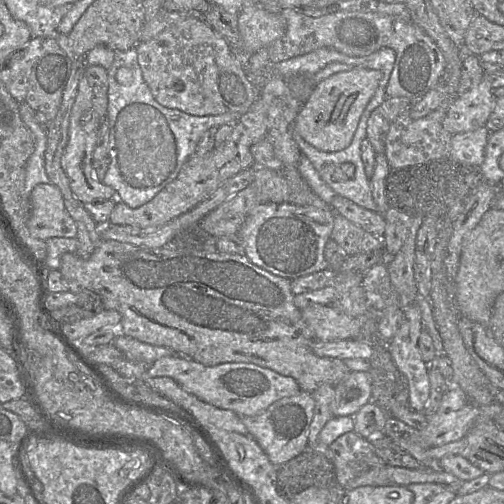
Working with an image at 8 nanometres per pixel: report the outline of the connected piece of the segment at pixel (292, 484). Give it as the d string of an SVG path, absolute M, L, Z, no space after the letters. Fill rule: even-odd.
M309 447L300 455L277 466L277 491L288 500L310 487L329 489L335 484L333 462Z

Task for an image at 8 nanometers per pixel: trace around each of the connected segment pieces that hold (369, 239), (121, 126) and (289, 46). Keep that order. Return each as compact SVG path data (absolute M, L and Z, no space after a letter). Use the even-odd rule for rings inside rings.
M336 213L331 239L339 244L347 256L384 249L382 238L366 232Z
M136 46L127 51L114 51L115 59L108 69L108 107L105 121L109 127L110 165L103 183L117 192L117 199L131 208L149 202L179 174L184 163L195 153L203 134L212 127L235 125L242 115L225 113L220 115L194 116L177 109L160 105L145 83L138 64Z
M283 9L287 29L283 37L268 47L268 55L273 64L287 61L320 48L333 48L352 57L373 54L382 48L391 48L396 54L394 69L389 78L387 98L405 97L418 101L440 81L445 69L445 58L435 42L413 22L403 22L395 18L373 12L343 11L313 18L296 10Z

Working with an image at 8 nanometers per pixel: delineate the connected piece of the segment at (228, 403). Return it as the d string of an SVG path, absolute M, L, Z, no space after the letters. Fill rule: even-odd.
M164 356L148 367L148 377L170 377L185 391L218 408L235 412L240 417L255 416L285 397L297 395L301 389L292 377L253 363L229 362L206 366L184 356Z

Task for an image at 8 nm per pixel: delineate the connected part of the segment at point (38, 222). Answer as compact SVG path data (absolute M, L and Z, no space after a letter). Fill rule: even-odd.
M52 183L38 184L30 194L30 234L40 240L75 238L77 226L65 208L61 191Z

